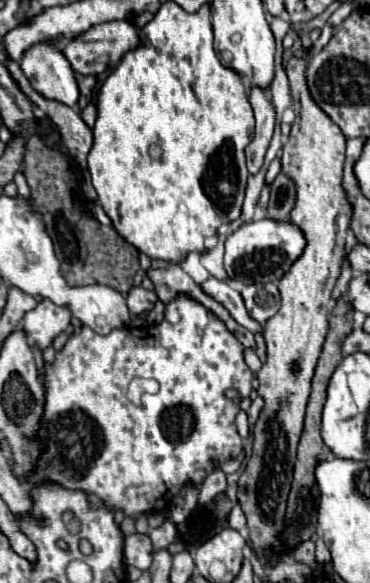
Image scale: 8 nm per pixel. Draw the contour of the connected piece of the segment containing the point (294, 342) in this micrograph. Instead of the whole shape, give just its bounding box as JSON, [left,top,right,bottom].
[237,56,353,558]

